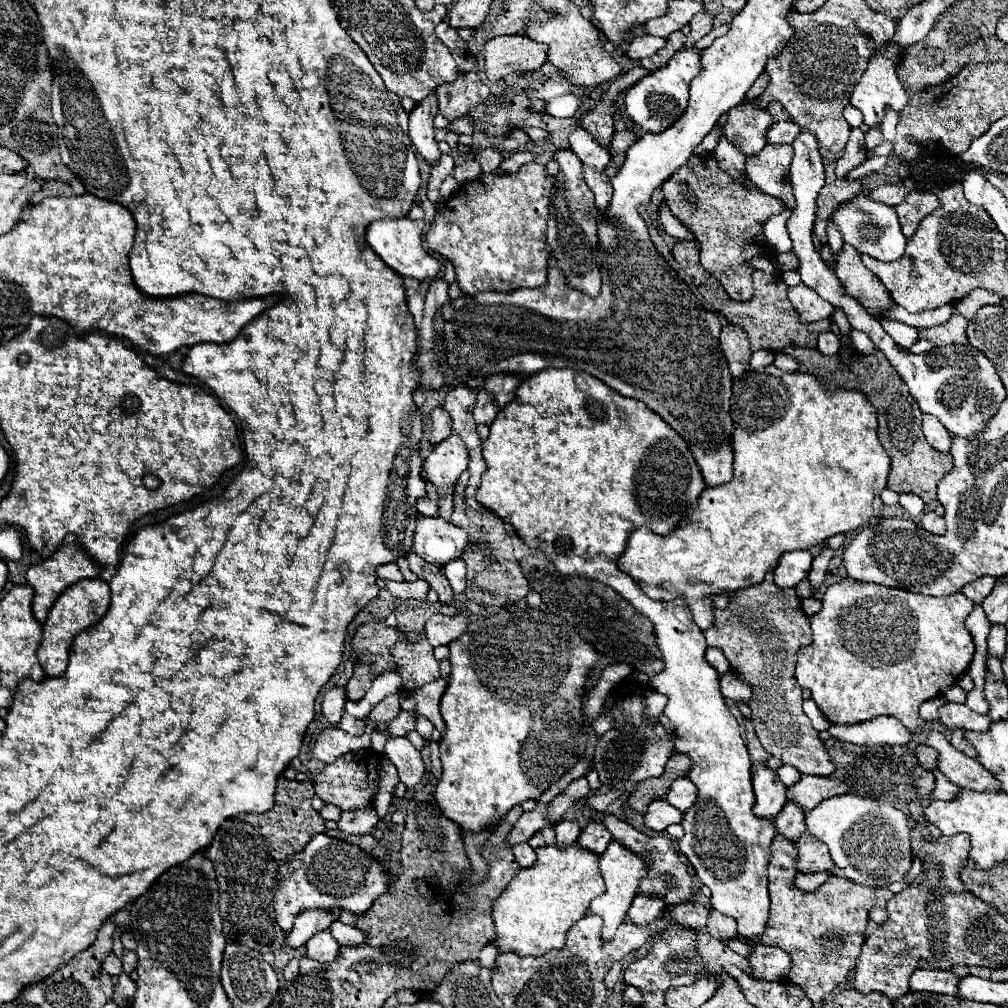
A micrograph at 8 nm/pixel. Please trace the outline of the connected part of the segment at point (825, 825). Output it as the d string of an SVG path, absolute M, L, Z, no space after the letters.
M850 793L830 797L806 813L806 827L816 839L828 845L834 873L840 877L868 887L886 887L894 881L906 881L906 873L912 865L910 821L888 801Z

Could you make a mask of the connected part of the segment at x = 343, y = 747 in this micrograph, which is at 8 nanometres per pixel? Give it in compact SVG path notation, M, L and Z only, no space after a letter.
M371 721L366 724L365 733L361 737L348 735L346 731L340 731L338 727L326 727L314 745L314 757L324 763L334 763L340 755L356 751L356 749L370 749L370 735L375 726Z

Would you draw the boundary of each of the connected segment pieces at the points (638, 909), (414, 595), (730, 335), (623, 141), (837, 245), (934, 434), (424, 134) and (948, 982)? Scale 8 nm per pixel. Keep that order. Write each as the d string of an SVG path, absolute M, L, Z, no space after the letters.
M638 893L634 897L634 901L632 901L632 907L628 909L628 917L632 921L636 921L638 925L646 925L648 921L654 921L656 915L662 913L664 905L666 903L658 895L642 895L642 893Z
M386 581L386 589L390 589L390 593L396 599L414 599L414 601L422 601L426 603L428 599L428 591L430 591L430 583L428 581L414 581L414 583L396 583L396 581Z
M732 325L722 327L720 347L722 347L722 351L724 351L726 359L728 359L732 379L738 379L748 369L748 361L750 361L750 355L752 355L746 333L732 327Z
M624 131L624 133L614 133L614 139L612 139L612 161L606 169L606 173L612 177L622 165L624 165L624 159L626 159L626 151L632 147L632 143L636 141L638 137L630 131Z
M832 217L828 219L828 245L830 245L832 253L834 253L834 257L836 257L836 253L840 253L840 249L842 249L842 245L844 245L844 241L842 241L842 235L840 235L838 227L834 225Z
M924 413L922 415L922 431L934 449L938 449L942 453L950 451L950 443L952 443L950 433L948 433L948 429L944 429L944 425L940 425L940 421L936 417Z
M428 97L428 101L424 101L424 105L416 105L414 111L410 113L410 129L408 135L412 139L412 143L416 145L418 153L424 157L424 161L434 167L440 161L440 149L436 143L436 135L434 135L434 117L438 113L438 101L436 97Z
M952 967L950 971L918 969L910 977L910 991L930 991L930 993L942 993L942 995L960 997L958 983L960 983L960 977L964 977L964 975L968 975L966 967Z

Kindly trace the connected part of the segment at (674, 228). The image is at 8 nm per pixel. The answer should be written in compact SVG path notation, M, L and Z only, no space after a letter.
M660 203L660 211L658 211L658 219L664 227L664 231L674 237L674 239L680 239L680 241L690 241L692 239L692 233L688 229L684 229L684 225L680 225L680 221L676 221L676 217L672 217L670 209L666 203Z

